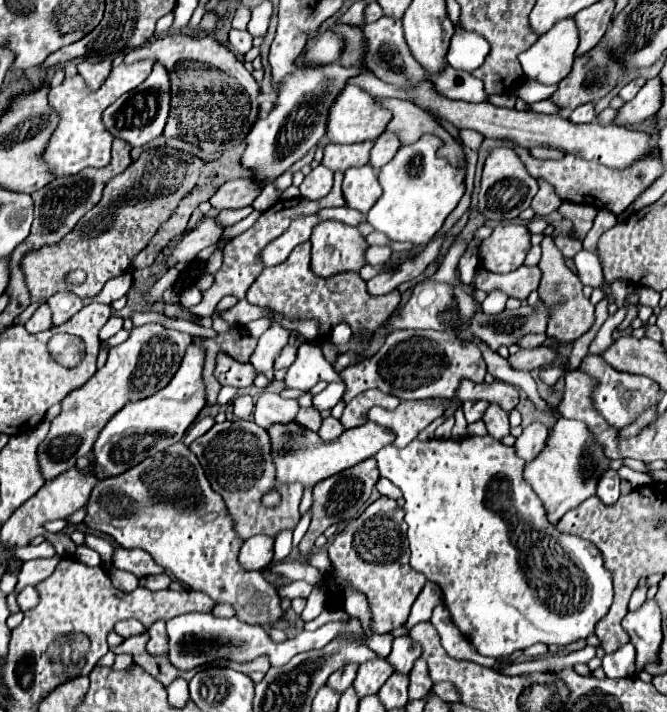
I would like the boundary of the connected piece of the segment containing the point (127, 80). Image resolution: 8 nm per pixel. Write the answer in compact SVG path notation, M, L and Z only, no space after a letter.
M144 60L144 62L130 64L130 66L126 66L126 64L114 66L110 76L106 78L106 82L96 92L90 92L78 74L74 78L66 78L60 86L50 90L48 104L60 116L60 120L58 120L58 126L54 128L50 140L46 142L40 158L56 178L78 174L80 170L84 170L88 166L100 168L110 162L112 134L102 124L102 112L106 110L106 106L114 104L118 96L122 96L122 94L134 90L138 84L142 84L150 76L152 64L154 62Z

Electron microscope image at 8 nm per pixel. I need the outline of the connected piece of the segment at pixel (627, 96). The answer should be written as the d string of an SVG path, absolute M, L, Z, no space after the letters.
M634 78L632 82L628 82L628 84L620 90L620 94L618 94L618 96L620 96L624 102L630 102L630 100L638 94L640 86L644 86L644 82L646 82L644 78Z

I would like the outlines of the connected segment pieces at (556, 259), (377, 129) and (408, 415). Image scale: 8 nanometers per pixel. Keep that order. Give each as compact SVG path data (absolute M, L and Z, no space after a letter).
M552 238L542 240L542 260L538 262L538 268L542 270L542 280L538 286L540 298L548 304L556 304L556 302L560 304L560 310L552 310L552 320L548 322L546 334L556 338L560 344L580 338L594 324L594 304L588 298L584 298L582 282L580 282L578 274L564 264L564 258L562 258L560 250L554 248Z
M346 86L338 98L334 100L330 112L328 112L328 122L326 122L326 138L332 144L354 144L354 142L364 142L364 140L376 140L382 132L384 126L388 124L388 110L380 108L370 94L366 94L358 86Z
M402 402L398 410L372 408L368 418L394 434L394 448L408 446L434 418L442 416L442 406L428 402Z

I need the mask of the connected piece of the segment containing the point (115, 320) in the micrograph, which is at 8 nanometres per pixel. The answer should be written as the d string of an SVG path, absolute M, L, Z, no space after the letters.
M110 316L110 320L104 324L104 328L100 330L100 340L108 340L110 336L114 336L116 332L122 330L122 318L120 316Z

